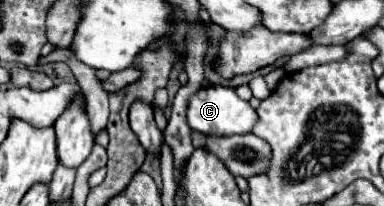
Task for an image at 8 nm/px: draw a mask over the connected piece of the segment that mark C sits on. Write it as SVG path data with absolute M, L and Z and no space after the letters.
M213 85L213 87L203 87L195 95L191 95L187 103L187 125L193 131L205 133L205 135L235 135L235 133L249 133L253 125L257 123L257 113L255 109L237 97L237 93L229 87Z

